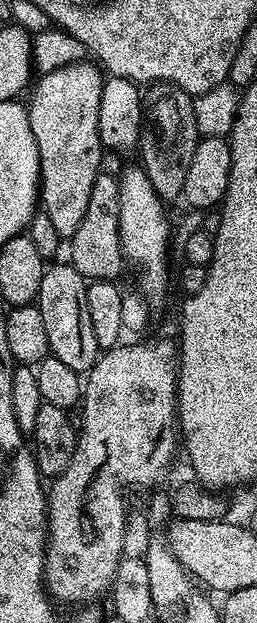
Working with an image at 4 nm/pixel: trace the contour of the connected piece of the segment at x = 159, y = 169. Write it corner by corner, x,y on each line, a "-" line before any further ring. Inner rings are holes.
156,82
148,89
143,97
145,120
141,130
139,159
156,193
162,201
172,203
183,195
187,170
201,138
194,115
194,98
169,82

